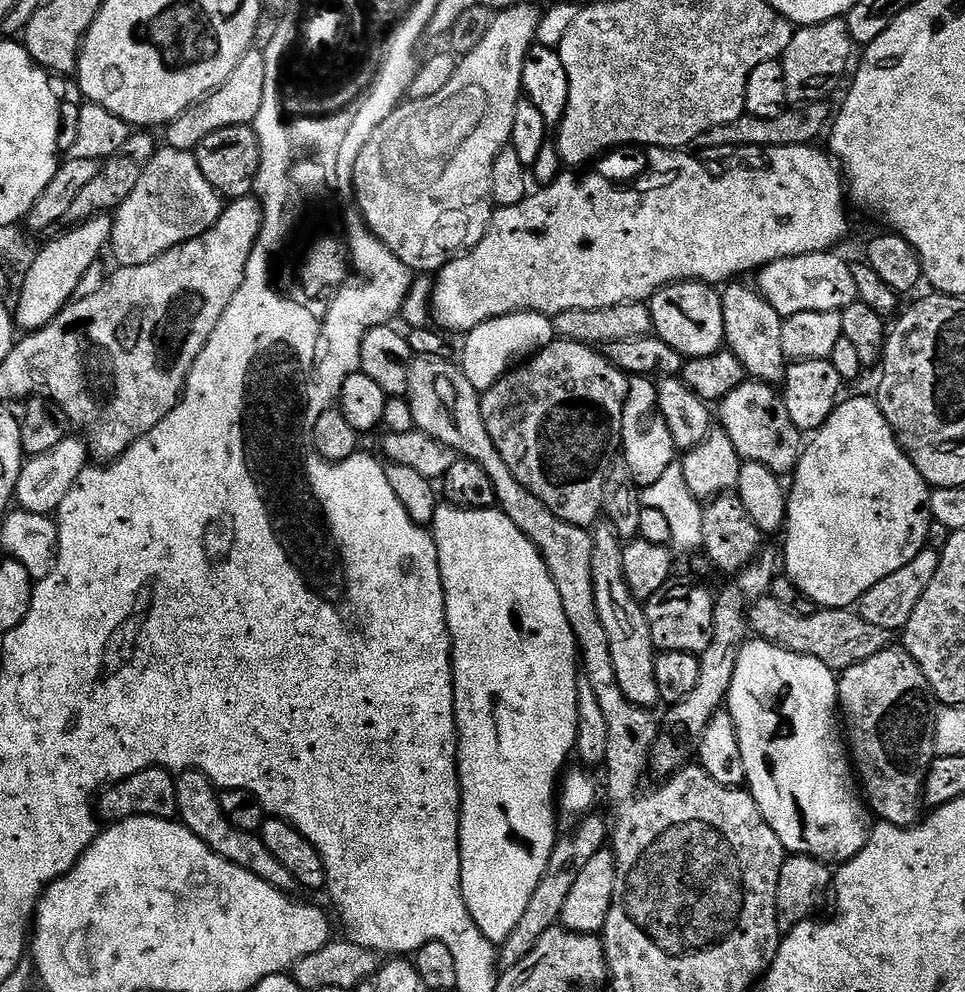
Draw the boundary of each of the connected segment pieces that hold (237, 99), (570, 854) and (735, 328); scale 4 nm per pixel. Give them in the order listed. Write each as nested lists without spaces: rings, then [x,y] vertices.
[[[253,46],[249,48],[246,54],[242,54],[242,62],[238,62],[238,66],[234,66],[234,74],[230,74],[230,78],[226,78],[226,82],[222,82],[222,86],[218,86],[208,96],[203,96],[197,104],[192,104],[186,110],[182,110],[182,114],[178,114],[178,118],[170,121],[166,126],[166,132],[168,132],[167,147],[195,153],[197,146],[206,138],[210,138],[210,134],[214,134],[214,130],[226,130],[226,126],[255,125],[258,110],[262,110],[264,91],[266,91],[266,58],[259,47]]]
[[[589,814],[583,817],[577,823],[580,825],[569,836],[561,835],[557,839],[554,850],[550,854],[550,862],[546,866],[546,874],[542,874],[542,882],[538,882],[534,895],[530,897],[530,902],[526,905],[526,914],[522,914],[510,938],[506,938],[506,942],[499,945],[498,964],[501,969],[507,970],[518,966],[518,962],[522,962],[522,958],[526,958],[526,954],[530,954],[530,950],[538,946],[538,938],[542,938],[546,930],[560,924],[562,906],[566,906],[566,897],[570,894],[575,880],[578,879],[578,874],[582,874],[586,862],[590,862],[590,858],[594,858],[594,854],[601,851],[610,840],[609,821],[606,822],[596,815]]]
[[[729,283],[720,297],[727,351],[732,352],[738,362],[742,362],[745,373],[751,379],[760,380],[763,384],[779,385],[790,363],[782,350],[782,326],[785,317],[780,316],[778,310],[774,310],[774,306],[770,306],[770,302],[766,302],[763,294],[751,283],[736,283]]]

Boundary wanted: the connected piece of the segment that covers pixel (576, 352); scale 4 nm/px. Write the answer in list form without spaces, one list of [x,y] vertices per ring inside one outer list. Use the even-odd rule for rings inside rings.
[[[559,338],[513,367],[502,379],[494,382],[480,397],[482,422],[490,430],[490,438],[502,454],[502,462],[510,466],[510,474],[526,486],[558,518],[579,528],[591,529],[604,510],[606,478],[612,461],[622,445],[622,414],[628,397],[629,377],[593,345]]]

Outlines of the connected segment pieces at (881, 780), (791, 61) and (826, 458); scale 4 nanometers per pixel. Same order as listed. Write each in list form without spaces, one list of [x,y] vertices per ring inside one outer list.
[[[889,646],[878,654],[845,668],[838,676],[838,704],[846,725],[850,756],[869,809],[883,823],[899,828],[911,828],[913,824],[919,824],[922,819],[920,808],[922,809],[924,779],[937,754],[932,742],[936,729],[936,712],[932,708],[934,697],[918,662],[914,662],[914,658],[902,646]]]
[[[847,19],[827,20],[821,24],[805,24],[797,27],[782,57],[786,74],[786,90],[789,101],[816,102],[835,76],[840,76],[852,60],[854,41],[848,29]]]
[[[871,395],[856,396],[853,400],[841,399],[830,414],[830,418],[821,428],[816,429],[810,443],[801,451],[800,460],[796,463],[796,470],[791,480],[792,488],[790,484],[790,491],[787,493],[788,519],[786,531],[783,533],[785,536],[784,552],[782,548],[782,568],[794,582],[794,586],[798,586],[805,600],[811,600],[813,605],[820,608],[851,609],[862,598],[862,594],[870,590],[870,586],[882,582],[882,578],[894,574],[894,570],[902,570],[902,566],[906,566],[909,557],[917,556],[919,552],[924,551],[928,542],[928,524],[933,520],[932,513],[928,510],[928,503],[932,497],[930,485],[922,478],[922,474],[918,474],[918,470],[910,462],[908,455],[900,449],[900,443],[896,441],[892,427],[886,422],[882,410],[876,405]]]

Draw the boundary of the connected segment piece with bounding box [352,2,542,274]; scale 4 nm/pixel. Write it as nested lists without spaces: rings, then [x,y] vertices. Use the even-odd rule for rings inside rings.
[[[521,2],[513,8],[497,11],[492,17],[490,30],[486,30],[486,38],[482,38],[482,42],[478,42],[478,46],[474,46],[474,50],[463,53],[462,59],[454,70],[454,78],[450,78],[450,83],[439,94],[434,94],[430,98],[425,100],[409,99],[407,102],[401,103],[400,107],[394,109],[390,114],[390,118],[386,118],[380,123],[378,130],[374,130],[374,134],[370,134],[366,146],[362,146],[362,150],[358,154],[358,162],[354,166],[354,174],[352,175],[352,186],[360,213],[364,216],[368,229],[413,273],[435,274],[439,272],[452,260],[457,260],[459,256],[470,251],[486,234],[494,211],[492,198],[494,158],[498,158],[498,154],[512,138],[514,110],[522,99],[522,70],[526,62],[526,54],[531,50],[535,41],[541,15],[541,9],[536,9],[528,2]]]

